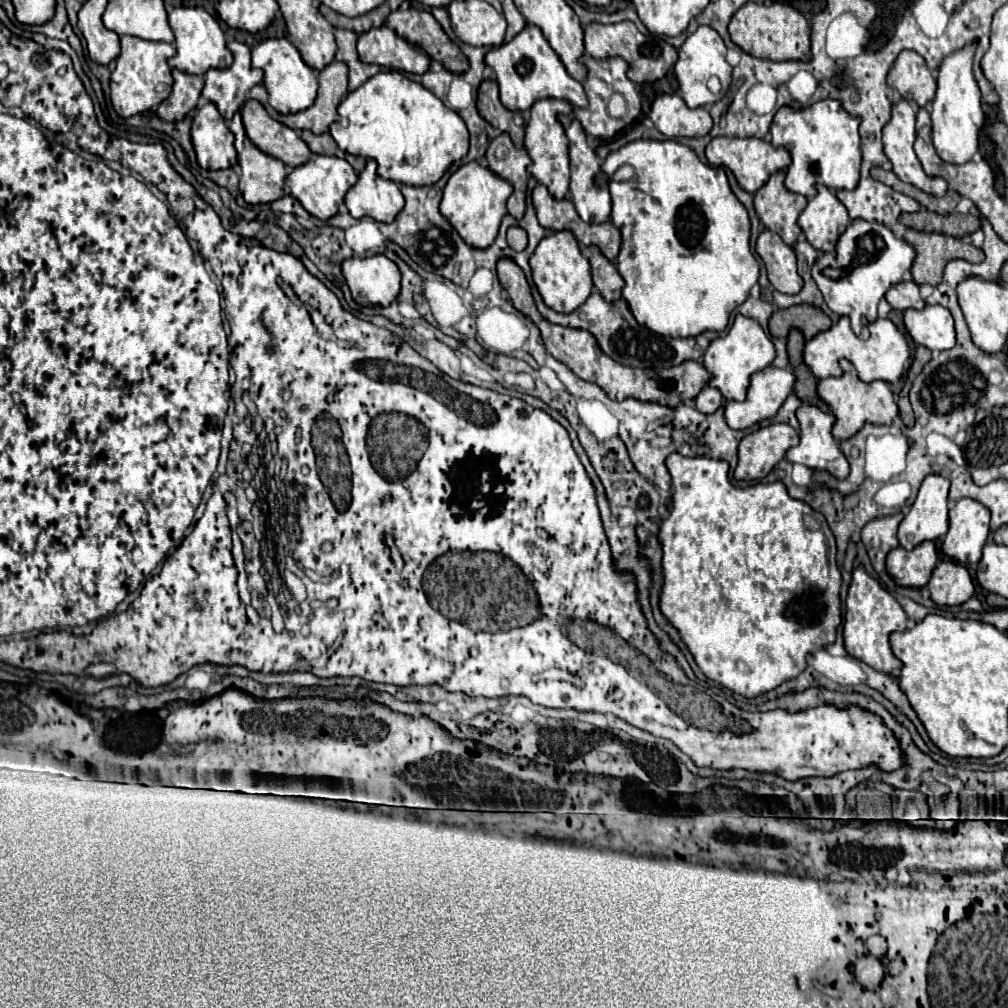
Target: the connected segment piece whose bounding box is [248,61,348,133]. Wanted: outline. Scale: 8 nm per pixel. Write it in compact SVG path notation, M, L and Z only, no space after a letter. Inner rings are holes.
M332 61L330 65L326 65L326 67L318 73L318 83L320 83L320 89L318 89L317 92L316 103L314 103L310 109L300 111L300 113L282 115L274 110L268 104L268 93L265 87L262 87L262 83L260 83L260 87L252 87L250 93L248 93L248 97L260 102L273 119L276 119L280 123L284 123L284 125L288 125L288 127L294 129L294 131L308 129L308 131L312 131L312 133L326 133L328 127L330 127L330 123L334 123L336 117L338 117L338 113L336 113L338 103L340 103L342 97L348 93L348 67L346 67L346 63Z

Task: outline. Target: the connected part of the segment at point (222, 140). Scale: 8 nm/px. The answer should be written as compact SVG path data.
M214 103L198 109L190 133L196 161L202 169L228 169L236 165L234 135Z

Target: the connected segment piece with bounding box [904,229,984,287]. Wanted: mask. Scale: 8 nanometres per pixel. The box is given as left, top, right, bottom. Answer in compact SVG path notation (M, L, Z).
M908 229L904 239L910 241L910 245L918 253L912 263L912 279L918 285L922 283L930 283L932 287L940 285L944 265L952 259L964 259L968 263L984 261L982 249L976 249L972 243L964 243L962 239L956 237Z

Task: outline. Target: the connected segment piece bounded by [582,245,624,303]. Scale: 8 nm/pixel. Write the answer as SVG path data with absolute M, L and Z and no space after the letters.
M582 247L582 253L586 255L586 259L590 261L590 273L592 273L592 281L594 287L600 291L600 295L608 301L614 303L618 301L622 295L622 287L624 287L624 279L620 277L616 265L612 261L608 261L598 247Z

